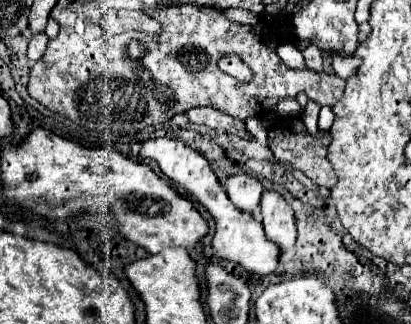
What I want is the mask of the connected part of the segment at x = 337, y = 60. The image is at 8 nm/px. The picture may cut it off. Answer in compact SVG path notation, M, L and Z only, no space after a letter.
M329 53L333 59L333 71L341 75L343 79L349 79L361 65L361 59L355 55L343 55L343 53Z

